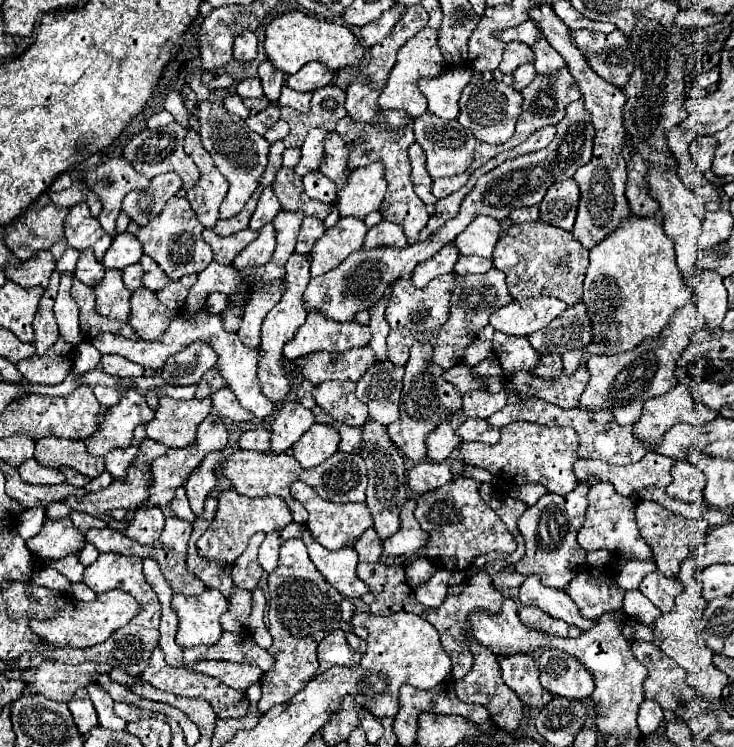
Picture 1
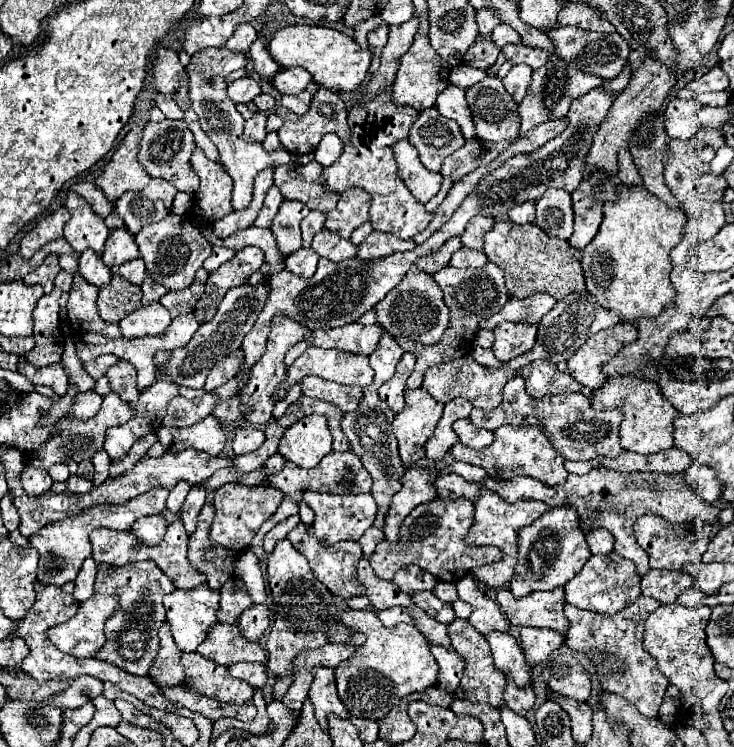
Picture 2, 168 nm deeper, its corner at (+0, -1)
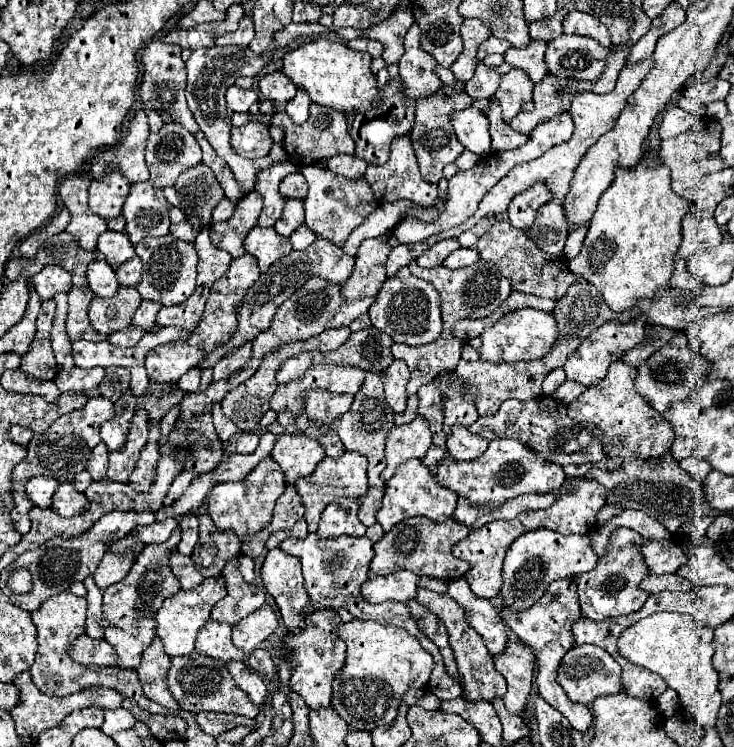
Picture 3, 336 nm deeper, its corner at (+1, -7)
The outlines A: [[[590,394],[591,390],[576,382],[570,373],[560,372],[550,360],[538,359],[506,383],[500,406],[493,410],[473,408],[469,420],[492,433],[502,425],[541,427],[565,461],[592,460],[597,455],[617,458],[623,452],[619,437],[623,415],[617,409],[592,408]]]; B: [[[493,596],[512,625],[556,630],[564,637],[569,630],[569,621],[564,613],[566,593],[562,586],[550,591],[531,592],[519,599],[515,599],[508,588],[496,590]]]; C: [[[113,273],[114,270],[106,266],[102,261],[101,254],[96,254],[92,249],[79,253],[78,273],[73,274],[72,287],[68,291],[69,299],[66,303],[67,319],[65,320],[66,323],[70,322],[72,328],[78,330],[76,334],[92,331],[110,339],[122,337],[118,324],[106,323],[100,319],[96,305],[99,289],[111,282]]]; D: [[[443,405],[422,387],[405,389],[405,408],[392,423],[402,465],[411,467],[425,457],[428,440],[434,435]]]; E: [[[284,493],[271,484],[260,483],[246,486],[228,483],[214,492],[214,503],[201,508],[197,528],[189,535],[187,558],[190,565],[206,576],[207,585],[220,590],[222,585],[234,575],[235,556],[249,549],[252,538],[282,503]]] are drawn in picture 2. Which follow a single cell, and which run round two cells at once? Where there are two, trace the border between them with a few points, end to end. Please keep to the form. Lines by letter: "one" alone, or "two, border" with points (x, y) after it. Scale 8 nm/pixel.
A: two, border (519, 374), (524, 380), (525, 389), (534, 397), (567, 392), (580, 392), (588, 397)
B: one
C: two, border (78, 273), (88, 282), (98, 289)
D: one
E: two, border (213, 504), (213, 520), (208, 536), (213, 542), (223, 546), (234, 556)

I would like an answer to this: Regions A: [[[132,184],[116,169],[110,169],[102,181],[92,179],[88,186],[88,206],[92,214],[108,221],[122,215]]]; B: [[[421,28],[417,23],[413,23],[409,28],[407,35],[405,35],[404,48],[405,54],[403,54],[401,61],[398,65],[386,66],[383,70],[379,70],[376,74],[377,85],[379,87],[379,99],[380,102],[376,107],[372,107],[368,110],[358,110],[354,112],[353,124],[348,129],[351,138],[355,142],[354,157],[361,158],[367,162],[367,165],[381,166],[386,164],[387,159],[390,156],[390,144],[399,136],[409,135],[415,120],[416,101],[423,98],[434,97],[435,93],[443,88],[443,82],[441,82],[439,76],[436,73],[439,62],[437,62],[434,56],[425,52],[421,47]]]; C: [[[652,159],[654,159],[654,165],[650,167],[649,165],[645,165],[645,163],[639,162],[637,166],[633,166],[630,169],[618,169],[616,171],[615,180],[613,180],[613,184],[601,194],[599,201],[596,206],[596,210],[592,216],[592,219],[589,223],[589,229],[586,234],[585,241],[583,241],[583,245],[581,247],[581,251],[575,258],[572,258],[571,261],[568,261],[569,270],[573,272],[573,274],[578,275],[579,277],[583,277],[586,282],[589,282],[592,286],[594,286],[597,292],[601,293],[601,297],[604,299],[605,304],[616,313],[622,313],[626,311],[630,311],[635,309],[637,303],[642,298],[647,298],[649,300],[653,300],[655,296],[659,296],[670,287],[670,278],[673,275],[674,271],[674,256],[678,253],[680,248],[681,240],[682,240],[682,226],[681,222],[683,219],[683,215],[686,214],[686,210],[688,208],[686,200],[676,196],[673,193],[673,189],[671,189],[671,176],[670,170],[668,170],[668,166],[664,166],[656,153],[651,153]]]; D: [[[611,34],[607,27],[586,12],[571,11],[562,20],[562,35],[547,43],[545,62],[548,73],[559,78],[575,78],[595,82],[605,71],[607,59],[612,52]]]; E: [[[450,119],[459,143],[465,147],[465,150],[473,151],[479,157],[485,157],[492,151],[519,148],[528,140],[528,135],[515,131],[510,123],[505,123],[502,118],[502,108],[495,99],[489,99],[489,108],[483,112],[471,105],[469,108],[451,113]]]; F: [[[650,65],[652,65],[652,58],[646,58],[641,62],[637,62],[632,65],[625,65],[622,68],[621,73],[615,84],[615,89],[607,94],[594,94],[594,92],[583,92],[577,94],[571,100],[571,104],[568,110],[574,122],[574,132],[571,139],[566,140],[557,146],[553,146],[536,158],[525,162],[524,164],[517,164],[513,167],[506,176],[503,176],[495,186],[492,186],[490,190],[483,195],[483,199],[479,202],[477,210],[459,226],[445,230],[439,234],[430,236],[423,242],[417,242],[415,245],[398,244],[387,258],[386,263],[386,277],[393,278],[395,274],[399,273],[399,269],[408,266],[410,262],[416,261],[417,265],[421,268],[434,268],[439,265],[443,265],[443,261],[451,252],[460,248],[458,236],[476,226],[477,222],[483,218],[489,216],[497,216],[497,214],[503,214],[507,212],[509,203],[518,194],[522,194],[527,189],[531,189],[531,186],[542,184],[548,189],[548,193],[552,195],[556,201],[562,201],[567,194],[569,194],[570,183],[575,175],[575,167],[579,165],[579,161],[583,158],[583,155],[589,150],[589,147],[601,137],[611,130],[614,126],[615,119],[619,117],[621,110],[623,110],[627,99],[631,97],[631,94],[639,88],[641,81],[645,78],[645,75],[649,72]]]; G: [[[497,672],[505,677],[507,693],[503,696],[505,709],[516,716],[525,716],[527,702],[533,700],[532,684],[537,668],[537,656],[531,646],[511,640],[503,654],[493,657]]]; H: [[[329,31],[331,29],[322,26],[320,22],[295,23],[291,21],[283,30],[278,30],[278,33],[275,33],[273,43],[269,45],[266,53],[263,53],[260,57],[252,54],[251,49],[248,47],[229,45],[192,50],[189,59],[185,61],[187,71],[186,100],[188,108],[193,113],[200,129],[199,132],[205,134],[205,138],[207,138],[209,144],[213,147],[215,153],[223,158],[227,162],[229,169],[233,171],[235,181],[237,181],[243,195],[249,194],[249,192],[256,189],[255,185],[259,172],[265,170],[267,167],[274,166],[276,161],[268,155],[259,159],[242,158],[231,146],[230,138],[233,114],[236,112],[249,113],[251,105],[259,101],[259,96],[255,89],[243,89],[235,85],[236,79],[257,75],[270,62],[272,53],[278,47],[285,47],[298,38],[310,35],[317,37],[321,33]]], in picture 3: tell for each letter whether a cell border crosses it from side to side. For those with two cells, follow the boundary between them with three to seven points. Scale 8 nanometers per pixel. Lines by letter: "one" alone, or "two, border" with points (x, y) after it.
A: one
B: two, border (398, 65), (397, 71), (399, 82), (402, 86), (402, 93), (415, 101)
C: one
D: two, border (562, 33), (589, 35), (603, 45), (610, 47)
E: two, border (483, 112), (487, 119), (489, 145), (492, 150)
F: two, border (457, 238), (449, 237), (434, 243), (416, 261)
G: one
H: two, border (234, 85), (231, 85), (224, 93), (226, 105), (234, 112)

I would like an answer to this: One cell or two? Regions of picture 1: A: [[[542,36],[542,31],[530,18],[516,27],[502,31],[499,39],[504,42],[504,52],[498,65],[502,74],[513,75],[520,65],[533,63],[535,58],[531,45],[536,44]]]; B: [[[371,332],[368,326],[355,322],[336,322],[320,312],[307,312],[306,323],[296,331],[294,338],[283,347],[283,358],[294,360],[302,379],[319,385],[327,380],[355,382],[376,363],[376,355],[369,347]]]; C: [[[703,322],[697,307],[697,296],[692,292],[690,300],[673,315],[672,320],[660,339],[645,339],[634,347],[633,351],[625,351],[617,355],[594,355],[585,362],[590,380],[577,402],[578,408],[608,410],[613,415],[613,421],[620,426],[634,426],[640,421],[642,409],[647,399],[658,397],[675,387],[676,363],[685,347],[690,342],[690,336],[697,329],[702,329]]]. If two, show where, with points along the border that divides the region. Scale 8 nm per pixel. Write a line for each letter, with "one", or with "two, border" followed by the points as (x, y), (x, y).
A: two, border (504, 43), (510, 40), (520, 40), (530, 46)
B: two, border (368, 346), (354, 346), (347, 350), (334, 352), (325, 350), (310, 352), (295, 361)
C: one

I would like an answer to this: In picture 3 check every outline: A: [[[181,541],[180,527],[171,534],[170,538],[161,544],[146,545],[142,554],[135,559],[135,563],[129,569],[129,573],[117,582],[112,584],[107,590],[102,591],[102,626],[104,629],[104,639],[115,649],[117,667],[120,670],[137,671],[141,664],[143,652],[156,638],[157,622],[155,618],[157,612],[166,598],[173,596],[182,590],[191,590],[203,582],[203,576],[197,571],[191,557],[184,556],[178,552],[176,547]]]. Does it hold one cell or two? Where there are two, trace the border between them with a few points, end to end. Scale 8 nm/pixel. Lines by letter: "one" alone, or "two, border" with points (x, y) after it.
A: two, border (175, 549), (167, 555), (167, 564), (180, 588)

